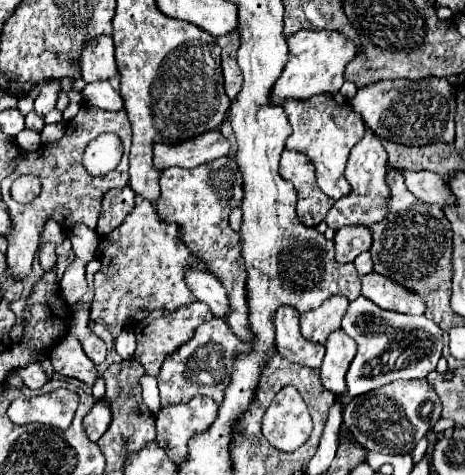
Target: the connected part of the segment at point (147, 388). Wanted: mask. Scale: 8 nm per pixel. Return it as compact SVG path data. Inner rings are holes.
M144 375L144 377L142 377L142 397L144 397L144 403L146 403L154 413L160 409L156 377L152 377L152 375Z

